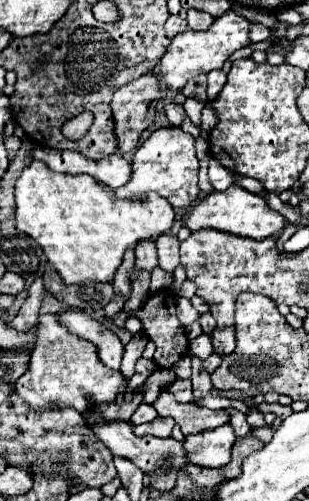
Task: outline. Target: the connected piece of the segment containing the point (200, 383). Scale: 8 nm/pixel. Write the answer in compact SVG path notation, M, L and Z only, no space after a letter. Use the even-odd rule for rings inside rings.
M193 357L193 375L191 375L191 381L193 381L193 403L197 403L199 399L209 395L209 391L211 391L209 373L201 367L201 359L199 357Z

